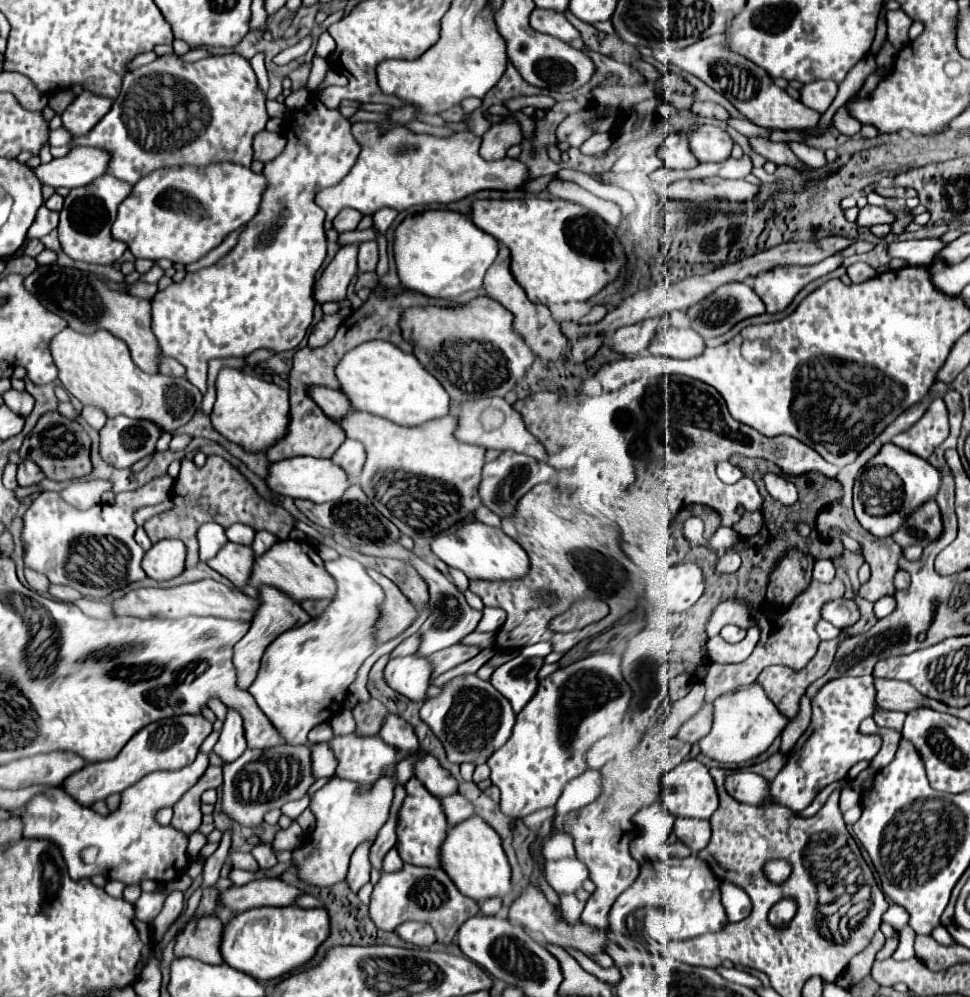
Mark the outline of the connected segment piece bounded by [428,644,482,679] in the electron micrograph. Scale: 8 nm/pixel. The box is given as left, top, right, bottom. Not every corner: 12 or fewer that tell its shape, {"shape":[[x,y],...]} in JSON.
{"shape":[[458,644],[430,655],[432,677],[474,659],[482,649]]}

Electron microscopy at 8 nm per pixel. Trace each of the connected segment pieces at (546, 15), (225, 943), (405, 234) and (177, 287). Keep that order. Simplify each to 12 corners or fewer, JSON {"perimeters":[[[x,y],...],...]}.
{"perimeters":[[[534,9],[530,25],[566,43],[578,37],[564,13]],[[254,907],[224,925],[224,963],[256,981],[310,961],[326,909]],[[428,209],[394,231],[402,287],[448,299],[480,289],[498,241]],[[318,95],[288,111],[260,211],[152,299],[166,357],[300,345],[326,257],[314,195],[360,145]]]}

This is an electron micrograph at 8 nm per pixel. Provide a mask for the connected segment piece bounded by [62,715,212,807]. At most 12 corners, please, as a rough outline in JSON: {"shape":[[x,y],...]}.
{"shape":[[202,715],[156,721],[62,783],[82,805],[196,759]]}

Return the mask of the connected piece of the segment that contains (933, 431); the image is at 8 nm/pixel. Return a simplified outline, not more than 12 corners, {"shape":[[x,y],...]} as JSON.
{"shape":[[934,399],[920,421],[892,437],[927,459],[948,437],[948,411]]}

